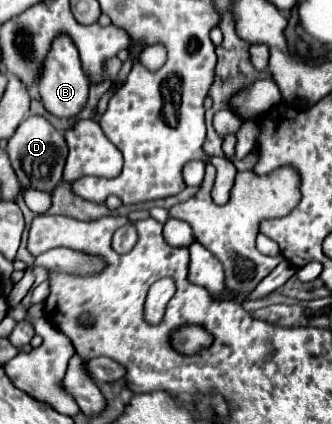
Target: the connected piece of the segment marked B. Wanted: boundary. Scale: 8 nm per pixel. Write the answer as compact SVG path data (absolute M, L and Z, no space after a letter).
M58 36L52 42L50 54L46 58L46 66L44 66L44 70L40 74L40 80L36 84L38 92L40 92L40 98L42 98L42 104L44 104L46 112L50 112L52 116L56 116L56 118L74 118L86 108L88 82L86 82L86 76L84 76L80 66L82 64L80 64L76 46L70 42L70 38Z

